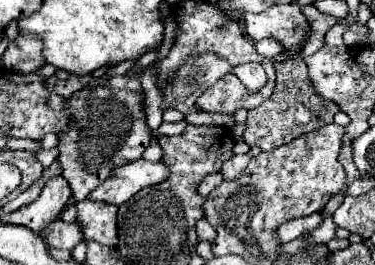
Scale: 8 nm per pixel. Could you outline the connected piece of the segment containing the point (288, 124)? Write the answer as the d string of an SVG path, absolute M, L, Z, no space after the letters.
M295 55L289 59L289 63L279 63L275 65L277 71L277 85L273 89L273 95L265 99L259 107L249 109L247 115L247 129L245 129L245 143L249 147L259 147L261 151L271 151L279 145L285 145L299 135L305 135L307 131L313 131L321 125L327 125L333 121L333 115L339 111L339 107L317 95L309 73L307 73L307 63L303 55Z

